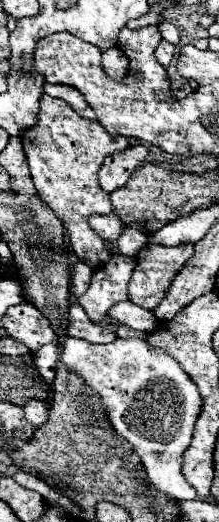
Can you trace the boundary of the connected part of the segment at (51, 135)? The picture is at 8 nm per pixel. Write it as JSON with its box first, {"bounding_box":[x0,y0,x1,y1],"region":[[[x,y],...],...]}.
{"bounding_box":[21,95,131,269],"region":[[[41,95],[37,123],[21,133],[21,143],[29,161],[29,171],[33,175],[35,189],[41,199],[55,211],[61,219],[71,249],[79,259],[85,259],[93,269],[103,267],[111,253],[103,247],[103,239],[95,235],[89,225],[91,215],[111,215],[113,207],[109,195],[103,193],[97,181],[97,173],[107,155],[125,151],[131,143],[127,137],[109,135],[99,121],[87,121],[79,117],[63,99]]]}

